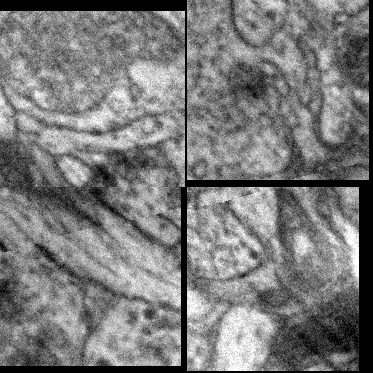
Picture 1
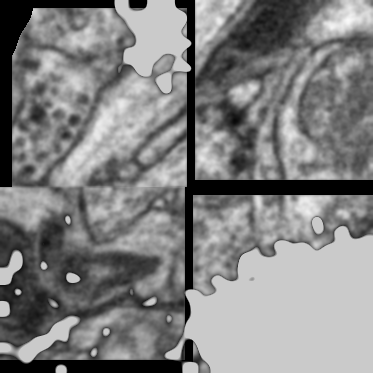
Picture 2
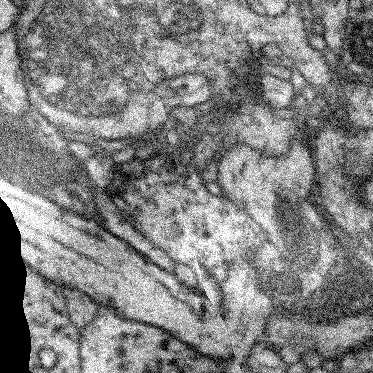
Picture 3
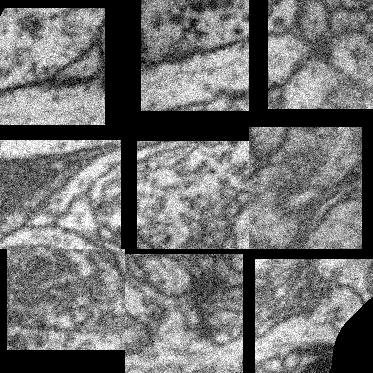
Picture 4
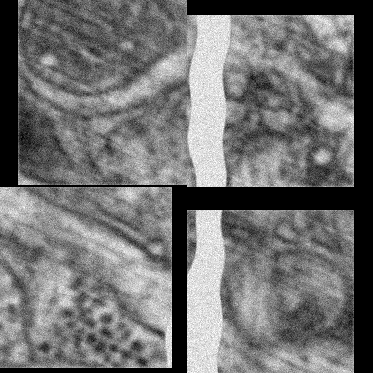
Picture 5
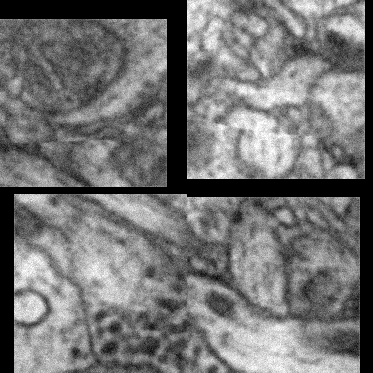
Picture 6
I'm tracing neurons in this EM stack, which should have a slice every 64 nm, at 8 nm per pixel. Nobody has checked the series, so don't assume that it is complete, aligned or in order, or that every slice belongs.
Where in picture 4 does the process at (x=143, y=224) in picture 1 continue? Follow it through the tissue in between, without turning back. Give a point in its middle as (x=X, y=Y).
(x=60, y=204)

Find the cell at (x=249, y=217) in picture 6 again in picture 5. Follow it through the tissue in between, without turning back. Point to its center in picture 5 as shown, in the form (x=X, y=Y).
(x=256, y=306)

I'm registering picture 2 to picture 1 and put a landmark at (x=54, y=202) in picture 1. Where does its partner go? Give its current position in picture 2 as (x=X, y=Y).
(x=199, y=67)

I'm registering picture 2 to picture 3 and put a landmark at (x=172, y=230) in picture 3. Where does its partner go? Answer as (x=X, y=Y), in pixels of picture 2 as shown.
(x=177, y=168)

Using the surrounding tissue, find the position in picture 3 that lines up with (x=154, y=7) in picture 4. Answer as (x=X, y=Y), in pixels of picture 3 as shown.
(x=91, y=343)

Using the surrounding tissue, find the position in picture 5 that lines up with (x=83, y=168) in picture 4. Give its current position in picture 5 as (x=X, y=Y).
(x=84, y=180)

